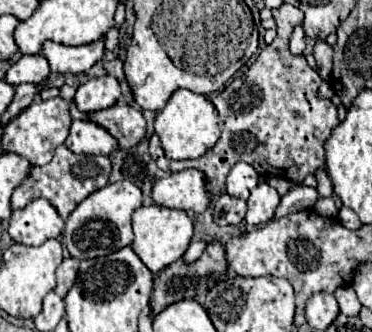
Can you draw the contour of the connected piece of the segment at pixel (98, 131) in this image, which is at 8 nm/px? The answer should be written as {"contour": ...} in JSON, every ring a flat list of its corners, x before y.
{"contour":[[73,120,65,146,75,154,109,156,113,150,117,150,115,138,109,132,105,132,97,124,85,122,85,120]]}

